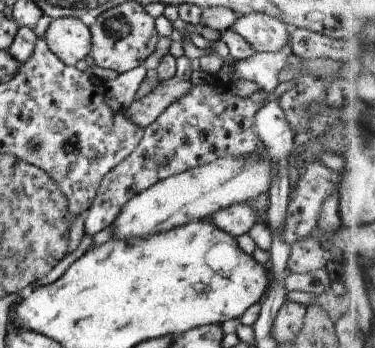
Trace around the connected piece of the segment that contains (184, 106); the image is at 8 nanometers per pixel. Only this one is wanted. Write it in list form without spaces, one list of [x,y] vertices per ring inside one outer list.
[[[209,78],[205,84],[191,85],[189,92],[183,94],[181,98],[177,98],[175,102],[171,102],[154,122],[151,122],[149,126],[143,129],[143,134],[140,137],[137,147],[116,166],[111,168],[101,180],[99,187],[97,188],[95,197],[93,198],[90,208],[87,210],[83,218],[83,234],[95,235],[101,230],[104,230],[113,222],[115,216],[119,214],[121,206],[133,198],[135,194],[139,194],[141,190],[149,188],[151,184],[164,180],[170,175],[179,174],[185,170],[202,166],[213,162],[216,158],[222,158],[231,156],[231,158],[243,158],[245,154],[261,154],[264,152],[265,146],[261,143],[261,140],[253,132],[253,118],[255,112],[264,106],[263,98],[265,98],[265,92],[260,89],[255,90],[253,94],[246,98],[239,98],[239,96],[225,96],[223,90],[223,82],[218,82],[217,79]]]

